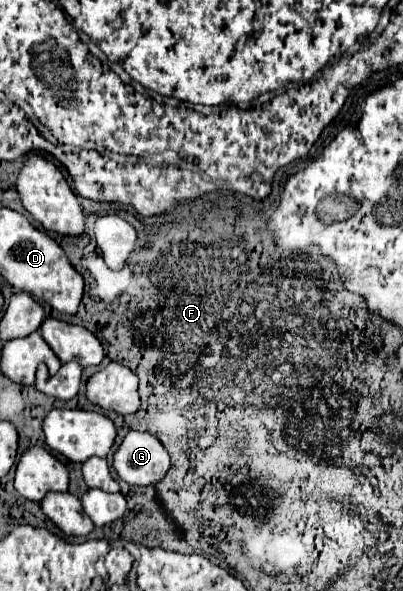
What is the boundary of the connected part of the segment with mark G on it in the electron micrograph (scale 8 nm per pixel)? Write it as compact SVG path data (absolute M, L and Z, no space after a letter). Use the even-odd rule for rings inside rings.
M131 429L113 455L113 467L129 485L155 485L169 471L169 453L151 433Z

